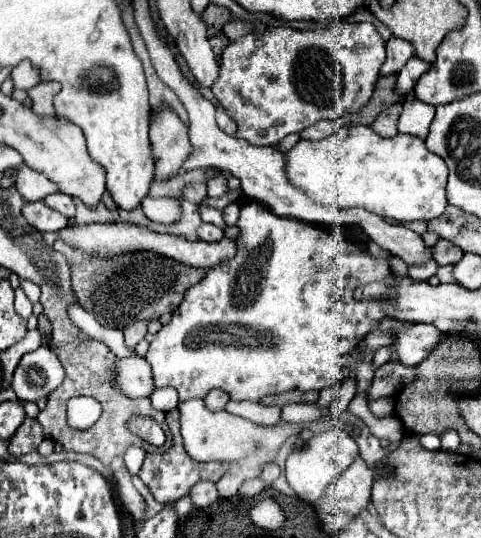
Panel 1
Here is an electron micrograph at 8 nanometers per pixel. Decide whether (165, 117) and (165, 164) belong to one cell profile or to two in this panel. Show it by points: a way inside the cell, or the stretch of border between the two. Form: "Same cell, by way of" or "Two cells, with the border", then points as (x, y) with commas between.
Same cell, by way of (165, 141)

